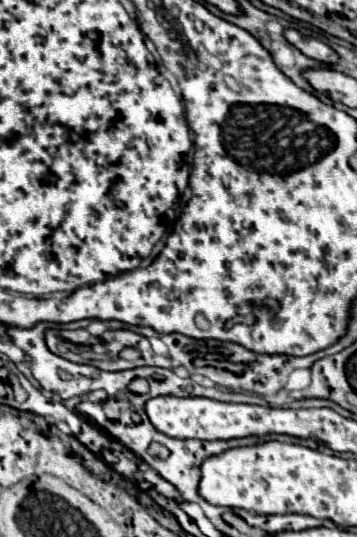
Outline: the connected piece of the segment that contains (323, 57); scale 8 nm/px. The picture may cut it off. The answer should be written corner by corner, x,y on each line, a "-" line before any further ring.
292,28
286,30
284,36
286,36
286,40
288,40
292,46
296,46
302,54
310,56
312,60
318,60
318,62
328,64
328,66
332,66
332,64
336,64
336,62
340,60
340,56
338,56
330,46
326,46
326,44
320,42
320,40
302,36
300,32
296,32
296,30
292,30

